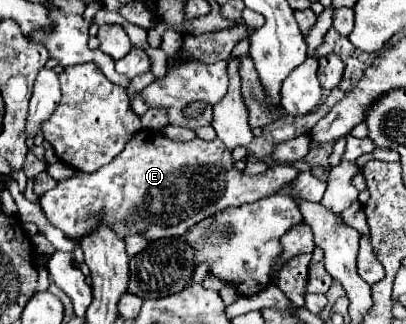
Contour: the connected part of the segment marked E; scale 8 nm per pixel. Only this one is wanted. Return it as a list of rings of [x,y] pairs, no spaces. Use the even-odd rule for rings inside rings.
[[[143,129],[135,133],[135,137],[125,145],[125,149],[109,163],[97,169],[95,173],[77,171],[75,177],[59,181],[51,191],[41,197],[41,209],[51,221],[51,225],[59,227],[69,237],[79,237],[79,233],[87,233],[91,225],[99,225],[99,221],[111,221],[119,237],[127,235],[145,235],[147,239],[163,239],[163,237],[179,237],[185,235],[199,221],[221,213],[231,207],[241,207],[253,201],[259,201],[283,187],[287,181],[293,181],[299,171],[293,165],[277,165],[269,167],[259,175],[245,175],[233,169],[231,151],[219,141],[187,141],[175,143],[167,139],[161,131]]]

